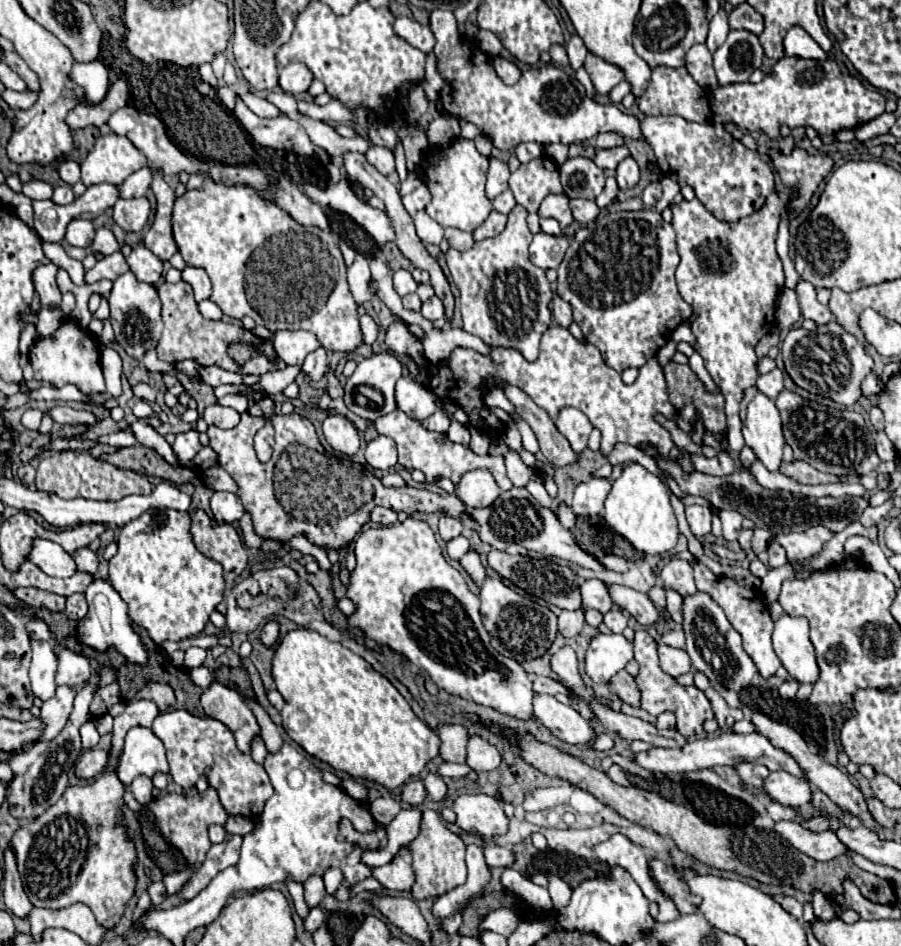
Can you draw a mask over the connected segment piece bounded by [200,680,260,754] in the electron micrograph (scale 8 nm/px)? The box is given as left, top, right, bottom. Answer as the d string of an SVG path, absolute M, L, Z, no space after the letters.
M214 680L212 686L208 690L204 690L200 702L202 702L204 712L210 718L216 718L224 726L228 726L228 730L234 734L236 746L244 754L250 754L252 740L256 736L260 736L260 726L258 726L252 710L240 698L240 694Z

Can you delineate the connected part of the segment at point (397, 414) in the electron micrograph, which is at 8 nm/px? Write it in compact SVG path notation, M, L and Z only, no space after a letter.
M394 410L394 412L386 414L386 416L380 416L374 422L374 426L376 426L378 434L390 436L396 442L396 446L398 446L398 462L406 470L422 470L428 484L434 484L436 478L448 478L454 484L458 484L460 478L462 478L462 466L480 466L480 468L486 468L488 472L492 472L492 476L496 478L496 482L498 482L498 486L502 490L510 490L512 488L512 482L506 476L506 466L504 466L504 458L502 456L492 456L492 454L478 456L478 454L474 454L470 450L470 446L450 442L448 436L442 434L442 432L426 430L422 426L422 422L418 422L414 418L408 418L402 410Z

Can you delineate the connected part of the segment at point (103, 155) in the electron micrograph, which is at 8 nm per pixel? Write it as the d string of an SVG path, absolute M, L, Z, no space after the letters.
M106 134L96 138L94 150L82 162L82 182L94 184L120 184L126 176L146 166L146 156L134 148L126 136Z

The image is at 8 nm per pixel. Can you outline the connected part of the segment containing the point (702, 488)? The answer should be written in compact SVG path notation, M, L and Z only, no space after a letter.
M654 454L654 460L658 464L658 468L668 474L684 494L690 494L690 496L704 496L708 498L718 510L736 510L740 512L744 518L750 518L758 528L766 528L768 532L772 534L786 534L786 532L804 532L806 528L814 526L814 524L826 524L832 532L840 532L842 528L846 528L848 524L856 522L858 516L864 512L864 508L868 508L868 500L864 500L862 496L840 496L840 498L806 498L802 494L792 494L792 492L774 492L774 490L766 490L762 488L754 476L750 472L734 472L734 474L728 474L728 476L710 476L710 474L702 474L702 472L684 472L682 466L676 462L672 464L670 460L662 458L660 454Z

